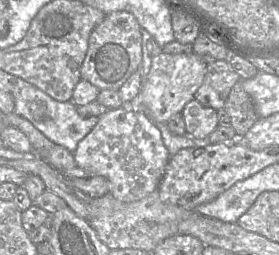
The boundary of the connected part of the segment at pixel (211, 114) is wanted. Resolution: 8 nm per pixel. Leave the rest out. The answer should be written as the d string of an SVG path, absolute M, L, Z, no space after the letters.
M195 98L185 105L182 115L186 134L196 139L207 139L219 125L217 111L203 106Z

